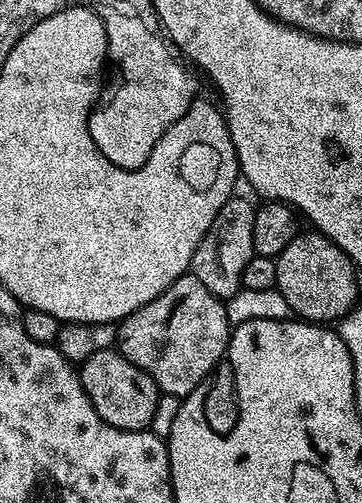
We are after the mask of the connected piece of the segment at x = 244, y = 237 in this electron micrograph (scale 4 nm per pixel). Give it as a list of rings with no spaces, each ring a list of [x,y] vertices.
[[[233,194],[226,206],[218,210],[218,218],[214,218],[210,230],[206,230],[206,238],[202,238],[202,242],[198,242],[198,250],[194,250],[190,269],[191,275],[196,276],[198,282],[210,290],[210,294],[221,298],[233,296],[240,291],[242,270],[254,255],[254,214],[257,205],[240,195]]]

